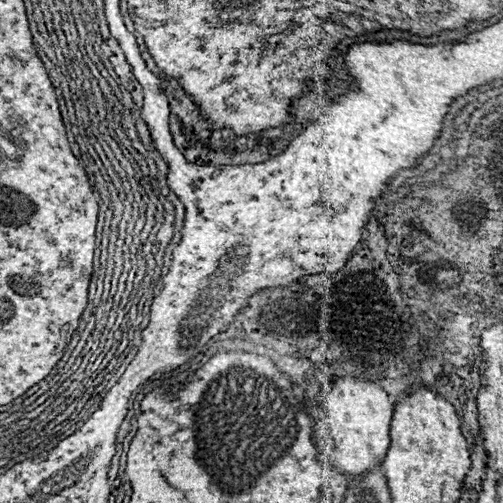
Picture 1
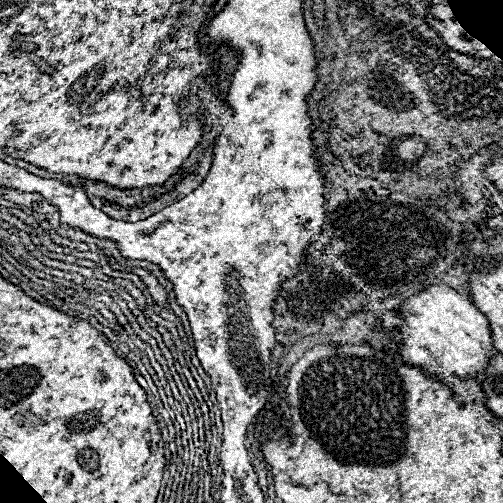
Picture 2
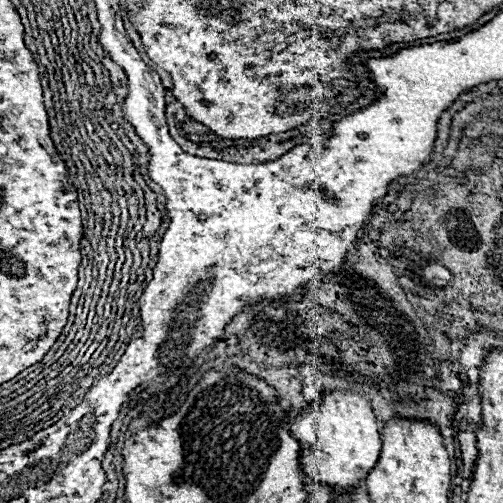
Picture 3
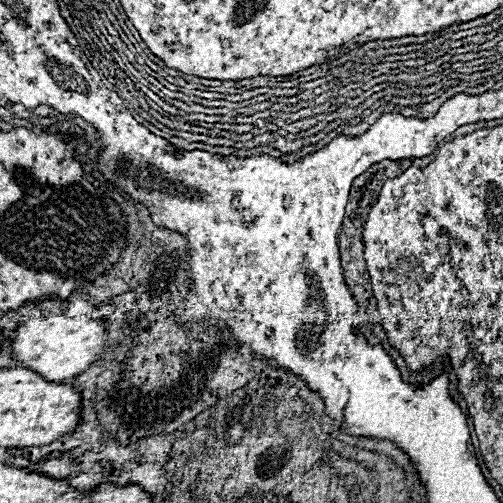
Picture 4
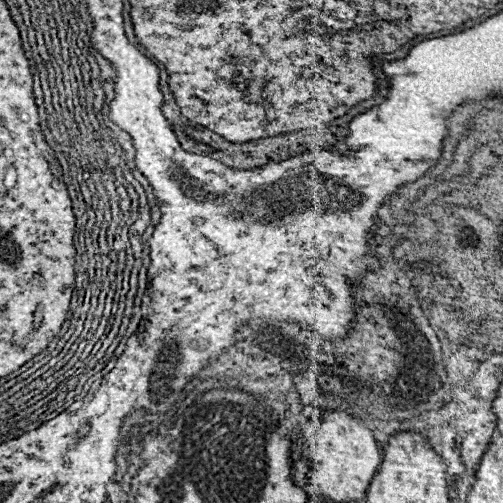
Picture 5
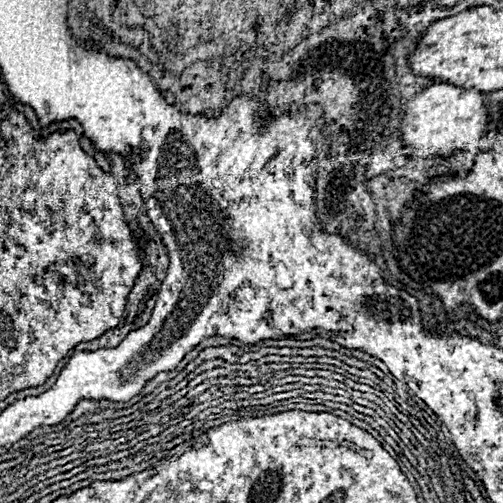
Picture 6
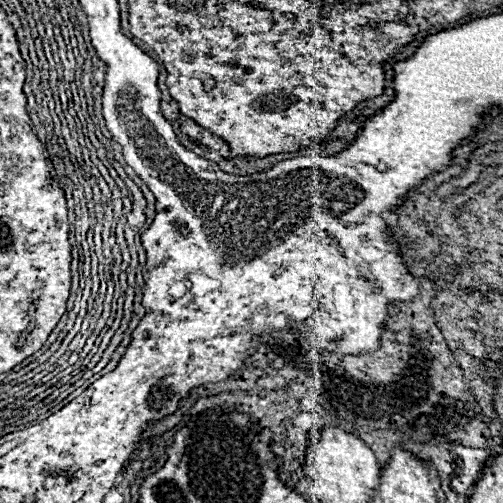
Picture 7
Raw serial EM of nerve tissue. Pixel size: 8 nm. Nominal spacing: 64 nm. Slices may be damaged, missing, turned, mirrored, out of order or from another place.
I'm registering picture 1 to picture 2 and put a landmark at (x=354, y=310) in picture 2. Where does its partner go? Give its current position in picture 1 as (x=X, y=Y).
(x=305, y=360)

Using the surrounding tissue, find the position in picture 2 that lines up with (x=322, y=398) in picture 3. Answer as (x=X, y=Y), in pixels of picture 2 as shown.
(x=408, y=323)

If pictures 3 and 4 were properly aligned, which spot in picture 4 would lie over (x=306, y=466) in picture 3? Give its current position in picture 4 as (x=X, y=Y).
(x=43, y=309)

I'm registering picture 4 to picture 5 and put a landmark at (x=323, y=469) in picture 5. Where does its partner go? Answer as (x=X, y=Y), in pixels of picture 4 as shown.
(x=40, y=326)

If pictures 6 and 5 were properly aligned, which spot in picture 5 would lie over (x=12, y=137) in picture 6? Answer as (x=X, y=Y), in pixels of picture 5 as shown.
(x=381, y=34)

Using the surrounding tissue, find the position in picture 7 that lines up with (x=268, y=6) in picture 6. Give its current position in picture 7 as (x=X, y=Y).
(x=477, y=305)

